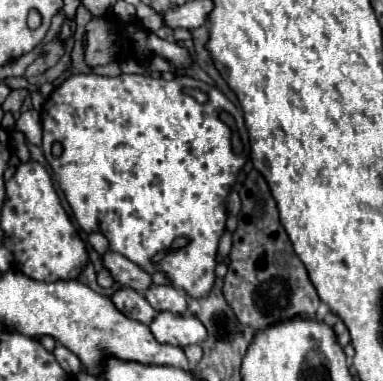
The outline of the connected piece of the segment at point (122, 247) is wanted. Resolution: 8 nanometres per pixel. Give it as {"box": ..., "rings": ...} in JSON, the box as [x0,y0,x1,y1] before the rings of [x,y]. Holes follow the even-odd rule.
{"box":[41,74,249,298],"rings":[[[75,74],[67,78],[51,96],[45,100],[41,108],[41,118],[43,118],[43,154],[53,172],[59,178],[59,186],[65,192],[65,198],[79,222],[79,226],[91,234],[91,232],[101,232],[109,240],[109,248],[117,254],[123,254],[137,266],[141,266],[145,272],[155,274],[163,272],[167,280],[177,286],[179,290],[185,290],[191,298],[207,298],[213,282],[215,282],[215,266],[217,266],[217,248],[219,248],[219,238],[223,236],[226,227],[227,211],[225,200],[229,196],[231,186],[235,184],[235,176],[239,170],[245,166],[249,158],[249,134],[243,124],[243,114],[241,110],[235,108],[235,104],[215,86],[205,84],[201,80],[195,80],[191,76],[175,76],[171,80],[165,78],[153,78],[153,76],[143,76],[143,74],[119,74],[119,76],[97,76],[97,74]],[[61,144],[61,154],[53,152],[53,146]],[[185,236],[189,238],[189,244],[183,248],[171,248],[173,240]],[[157,252],[165,252],[165,256],[159,262],[153,262],[151,258]]]}

